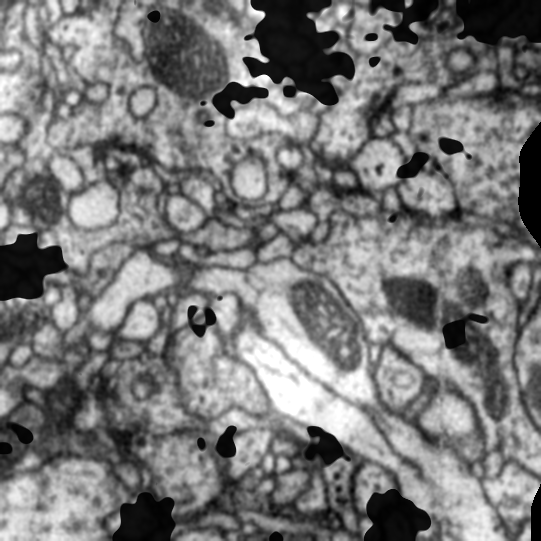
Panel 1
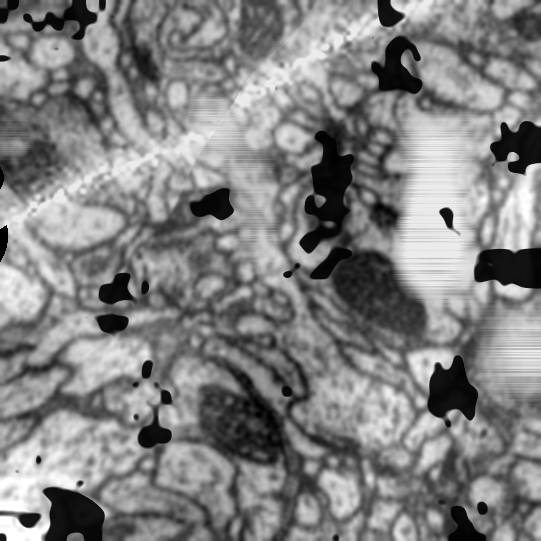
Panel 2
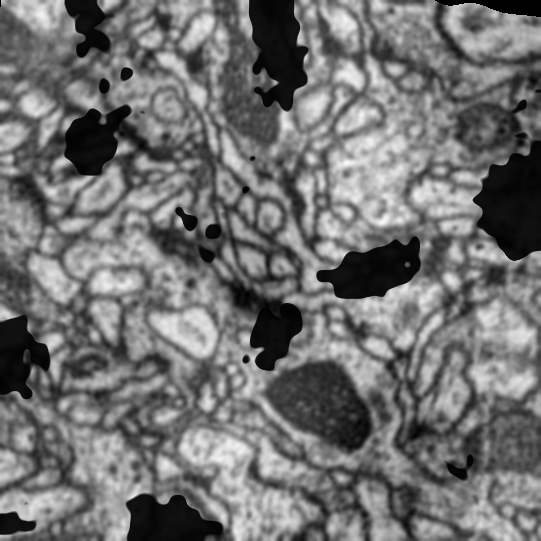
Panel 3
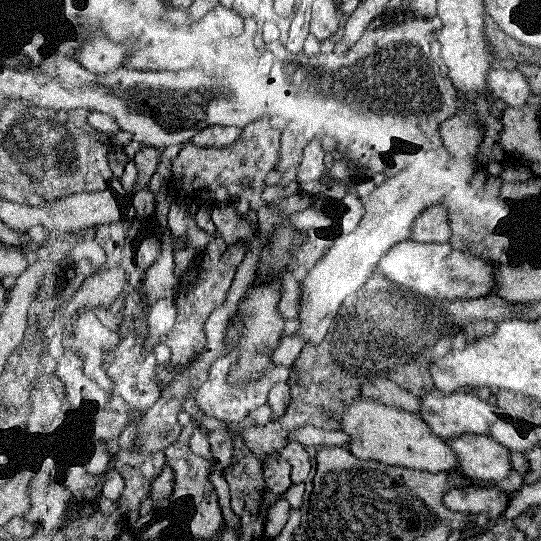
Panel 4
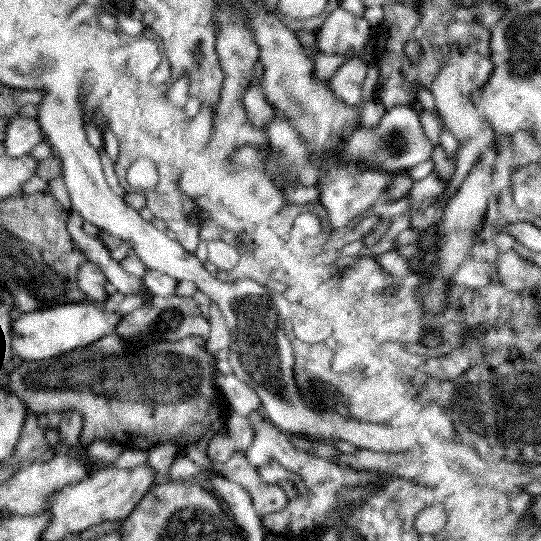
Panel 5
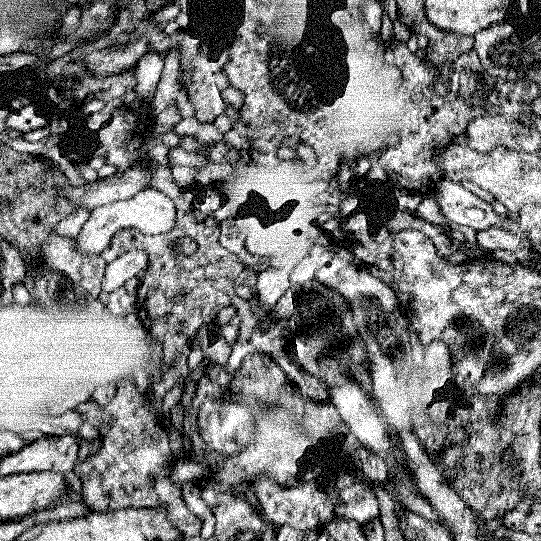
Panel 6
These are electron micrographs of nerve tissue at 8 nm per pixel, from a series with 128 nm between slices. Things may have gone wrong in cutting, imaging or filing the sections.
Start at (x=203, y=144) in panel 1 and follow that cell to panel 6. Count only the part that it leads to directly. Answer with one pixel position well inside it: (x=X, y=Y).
(x=293, y=78)

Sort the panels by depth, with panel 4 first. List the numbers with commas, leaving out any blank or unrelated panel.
4, 5, 2, 3, 6, 1

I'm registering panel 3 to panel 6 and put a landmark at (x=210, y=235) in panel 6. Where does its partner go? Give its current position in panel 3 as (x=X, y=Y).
(x=193, y=252)

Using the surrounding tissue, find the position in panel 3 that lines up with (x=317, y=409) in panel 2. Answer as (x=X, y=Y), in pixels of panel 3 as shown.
(x=249, y=517)

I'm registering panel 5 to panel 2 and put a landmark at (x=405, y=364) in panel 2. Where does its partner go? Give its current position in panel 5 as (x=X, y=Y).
(x=371, y=453)

